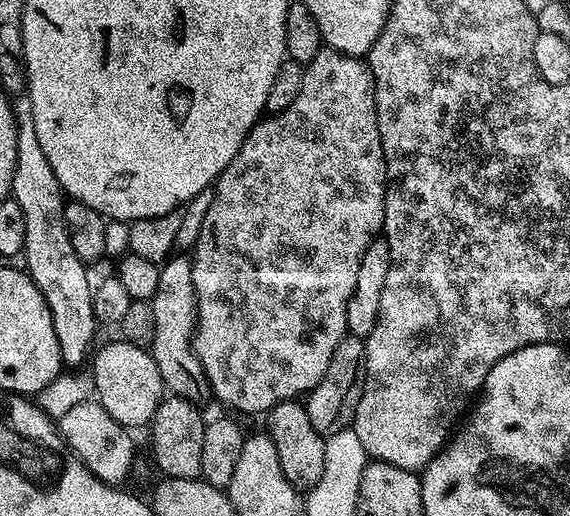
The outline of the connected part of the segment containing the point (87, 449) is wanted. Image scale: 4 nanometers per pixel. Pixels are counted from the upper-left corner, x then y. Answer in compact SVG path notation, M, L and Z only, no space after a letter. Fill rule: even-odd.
M97 401L75 405L56 422L64 441L97 479L111 485L125 484L125 479L134 467L134 439L130 436L133 435L131 428L120 425L120 421L116 421L116 417L112 417L112 413L108 413L108 409L104 409Z

